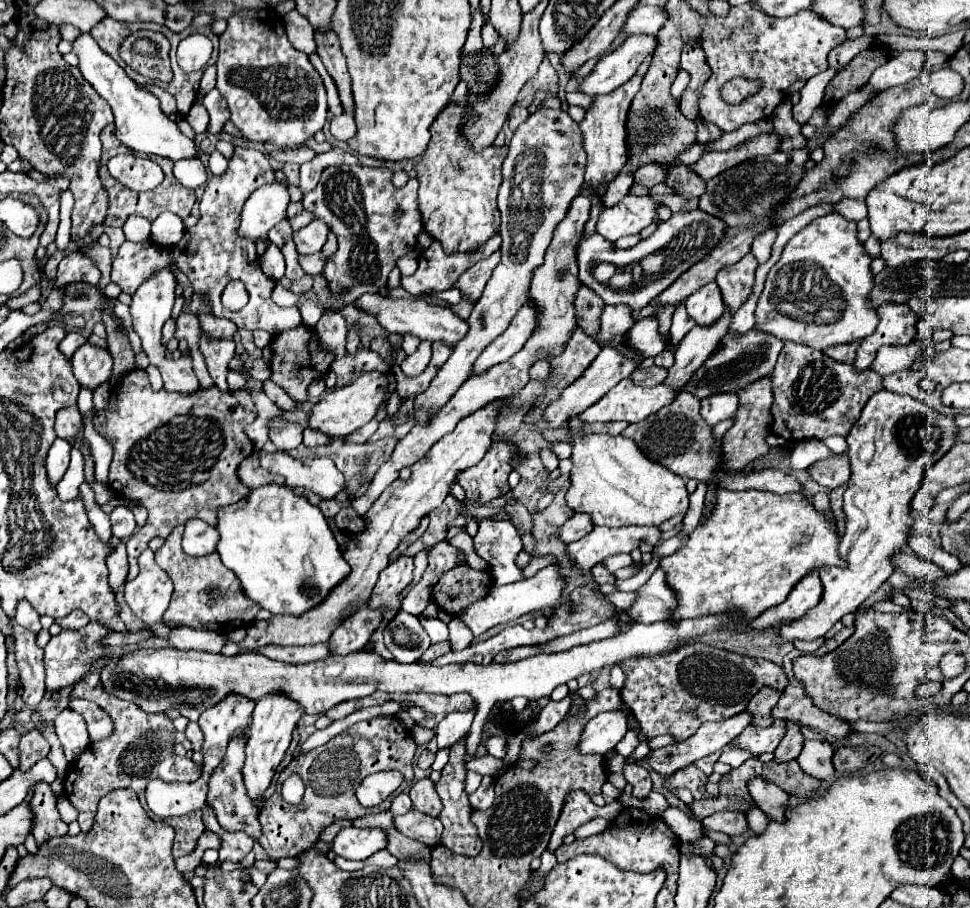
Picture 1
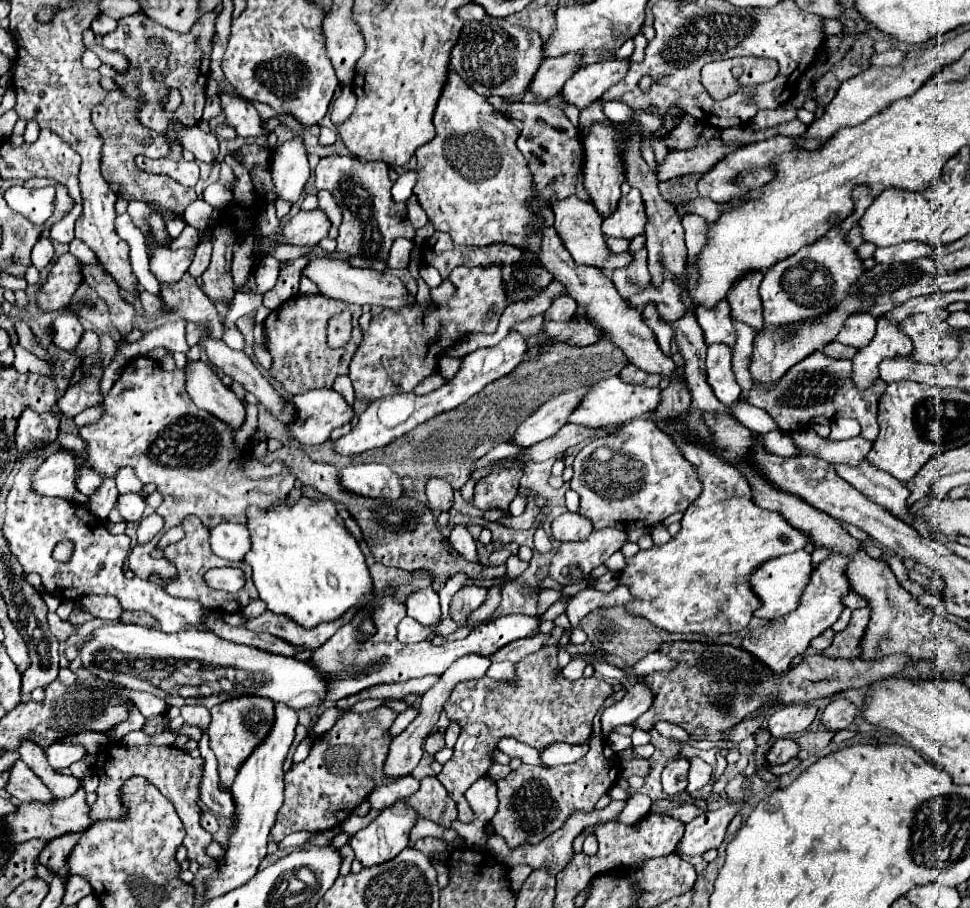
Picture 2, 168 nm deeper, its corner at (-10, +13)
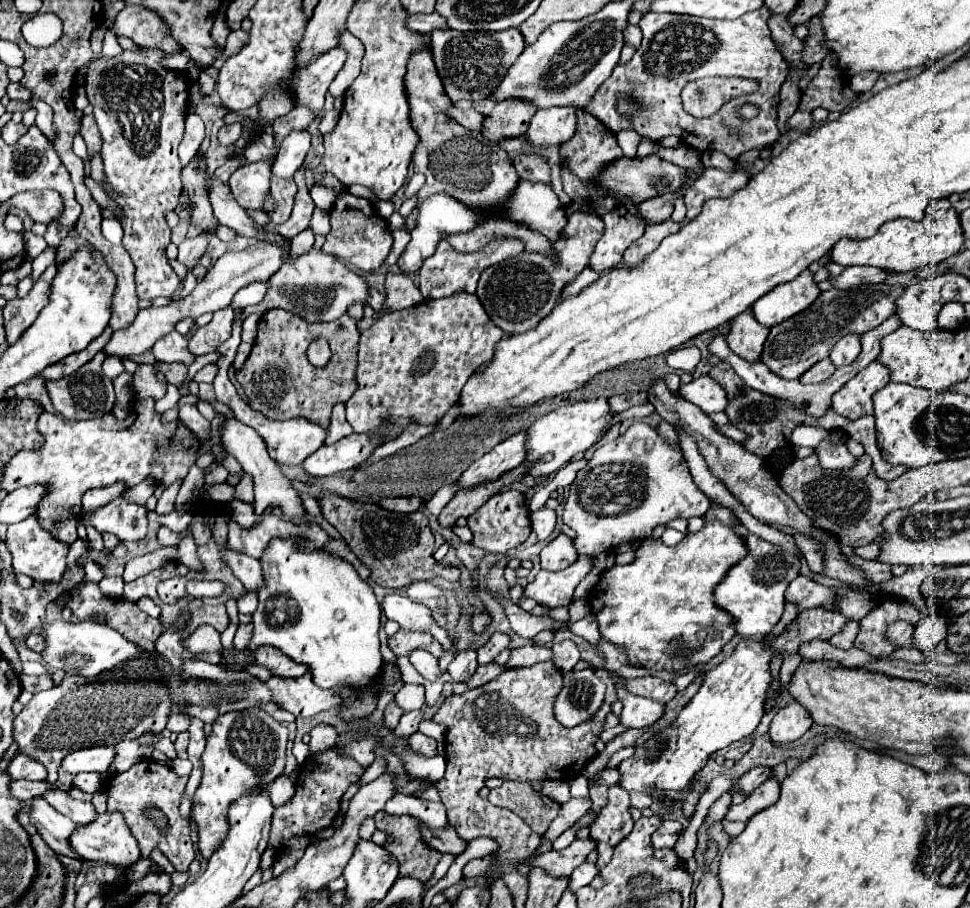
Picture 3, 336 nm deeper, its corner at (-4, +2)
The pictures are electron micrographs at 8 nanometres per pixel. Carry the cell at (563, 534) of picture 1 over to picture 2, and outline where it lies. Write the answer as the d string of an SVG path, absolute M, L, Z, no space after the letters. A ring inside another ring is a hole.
M566 512L552 522L552 536L556 540L584 540L592 532L592 522L588 518L580 518L578 512Z

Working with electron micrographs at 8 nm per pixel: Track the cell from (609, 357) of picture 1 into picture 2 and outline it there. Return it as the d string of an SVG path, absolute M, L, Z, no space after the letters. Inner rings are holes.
M582 386L580 390L570 390L560 396L550 398L546 404L542 404L530 418L526 418L518 426L518 430L510 442L518 444L518 446L532 446L532 444L556 434L568 422L566 420L568 414L572 414L572 410L576 410L576 402L580 402L580 398L584 398L584 390L588 390L588 386Z

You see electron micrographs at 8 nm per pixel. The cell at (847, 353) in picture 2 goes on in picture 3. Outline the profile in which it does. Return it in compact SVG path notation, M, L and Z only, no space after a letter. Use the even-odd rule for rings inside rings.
M824 359L824 361L818 361L814 367L810 367L810 369L800 377L800 381L802 381L802 383L822 383L822 381L826 381L834 371L836 371L836 367L832 365L832 361L830 361L830 359Z

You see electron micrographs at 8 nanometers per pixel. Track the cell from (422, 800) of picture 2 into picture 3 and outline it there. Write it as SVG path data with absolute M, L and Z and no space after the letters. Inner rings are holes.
M382 811L374 815L374 821L376 827L388 835L382 847L400 863L400 877L414 877L426 883L442 855L422 843L418 835L418 821L410 815L390 817Z

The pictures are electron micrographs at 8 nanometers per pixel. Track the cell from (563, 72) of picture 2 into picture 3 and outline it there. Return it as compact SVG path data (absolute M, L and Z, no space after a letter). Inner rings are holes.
M508 99L498 103L484 119L480 133L494 143L500 143L504 139L520 137L526 133L530 117L538 109L530 105L528 101L518 101L518 99Z

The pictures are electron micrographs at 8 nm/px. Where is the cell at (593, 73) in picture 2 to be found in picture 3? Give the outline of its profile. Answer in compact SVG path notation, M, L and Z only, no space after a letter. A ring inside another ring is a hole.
M550 107L540 109L530 119L524 135L528 145L554 147L566 143L576 131L576 107Z

